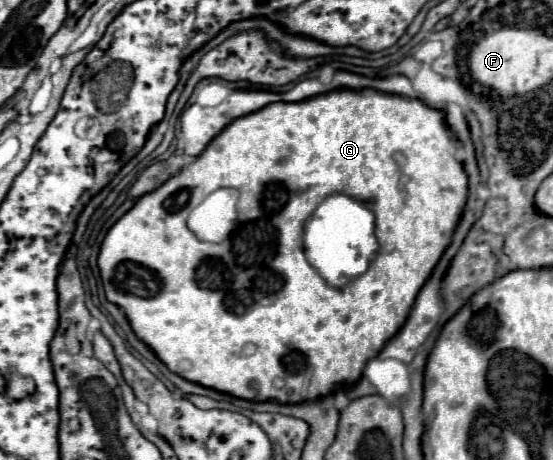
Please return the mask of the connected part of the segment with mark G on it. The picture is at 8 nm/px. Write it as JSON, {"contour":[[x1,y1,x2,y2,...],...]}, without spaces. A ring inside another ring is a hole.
{"contour":[[339,89,339,91,317,95,307,101,299,101,299,103,271,103,255,113,249,113,249,115,239,117,233,123,229,123,205,147,205,151,193,163,183,167,177,175,169,177,155,191,149,191,143,197,139,197,139,201,107,231,107,235,101,243,99,261,97,261,105,295,111,303,119,305,125,311,135,335,155,351,155,355,169,367,169,371,185,377,187,381,193,381,203,387,209,387,209,389,215,389,221,393,229,393,233,397,247,399,247,401,277,399,283,403,301,403,301,401,313,401,319,397,327,397,329,393,333,393,333,389,337,385,359,381,363,375,363,367,373,357,379,355,379,351,385,347,385,343,393,335,397,335,397,331,403,327,403,323,411,311,411,305,413,305,419,289,425,285,433,267,441,259,443,251,449,247,453,231,459,223,459,217,461,217,465,201,467,201,467,173,463,171,463,165,455,159,455,149,457,149,457,143,455,143,449,127,445,125,443,113,427,107,419,99,379,93,373,89,363,89,363,91],[219,187,235,187,241,193,235,245,231,241,223,241,219,245,199,243,195,239,195,235,191,235,191,231,185,227,185,219,187,219,189,211,193,211,203,201,203,197,207,197,211,191,215,191],[277,377,285,379,285,385,279,389,273,387,273,379,277,379]]}

